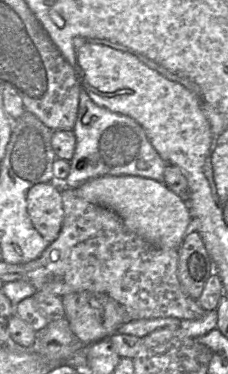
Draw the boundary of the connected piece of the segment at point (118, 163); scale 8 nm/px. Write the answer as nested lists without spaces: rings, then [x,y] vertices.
[[[81,87],[73,132],[76,147],[69,161],[70,172],[64,181],[67,188],[77,189],[88,180],[106,175],[140,176],[164,182],[167,163],[152,146],[142,126],[129,116],[98,106]]]

